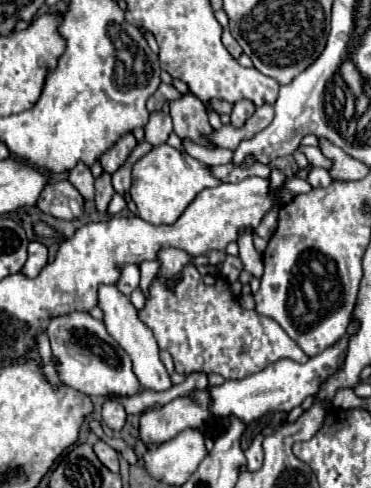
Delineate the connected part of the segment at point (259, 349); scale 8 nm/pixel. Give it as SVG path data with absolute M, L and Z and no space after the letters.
M185 265L181 269L181 279L179 275L175 275L173 279L155 279L149 285L149 297L145 301L145 307L139 311L139 319L153 331L159 349L171 353L175 371L181 375L191 375L199 371L219 373L225 379L243 379L247 375L253 375L255 371L261 371L265 363L275 363L279 359L293 359L305 363L309 359L303 349L279 327L279 323L259 315L257 311L243 309L233 297L229 283L221 275L199 275L193 265Z

